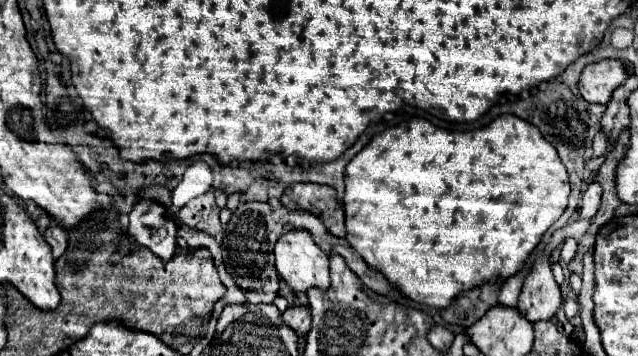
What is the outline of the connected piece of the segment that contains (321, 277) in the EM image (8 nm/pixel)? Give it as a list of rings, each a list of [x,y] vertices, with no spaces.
[[[292,230],[284,234],[274,248],[276,270],[294,292],[308,288],[330,288],[328,256],[314,244],[310,232]]]

